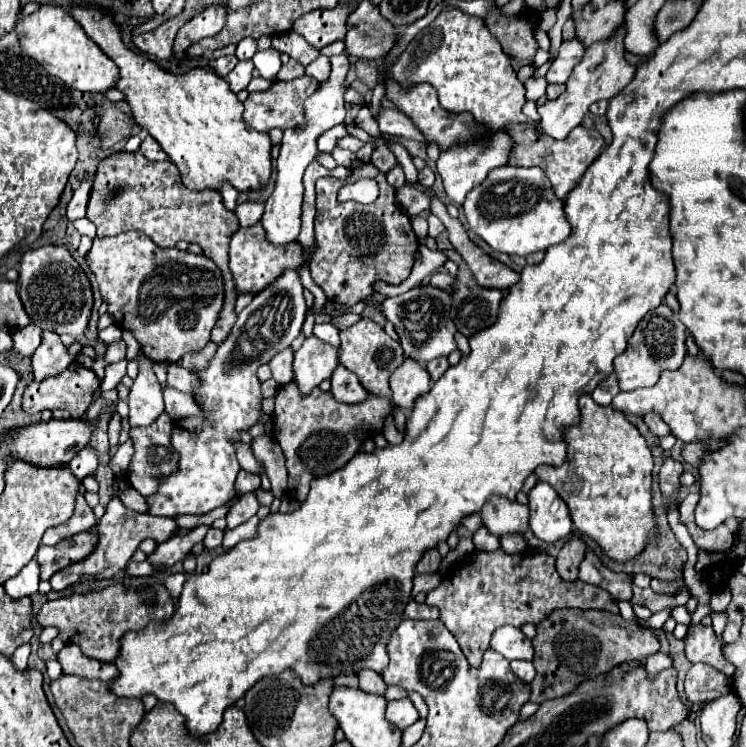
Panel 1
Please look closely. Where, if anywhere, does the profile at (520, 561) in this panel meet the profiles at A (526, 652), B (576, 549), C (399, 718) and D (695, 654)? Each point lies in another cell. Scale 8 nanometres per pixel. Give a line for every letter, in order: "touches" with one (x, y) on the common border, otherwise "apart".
A: touches (500, 627)
B: touches (561, 576)
C: apart
D: apart

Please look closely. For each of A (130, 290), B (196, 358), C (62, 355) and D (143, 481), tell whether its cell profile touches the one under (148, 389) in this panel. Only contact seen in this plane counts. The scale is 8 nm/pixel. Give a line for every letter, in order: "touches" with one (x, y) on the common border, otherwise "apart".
A: touches (145, 356)
B: apart
C: apart
D: touches (150, 423)

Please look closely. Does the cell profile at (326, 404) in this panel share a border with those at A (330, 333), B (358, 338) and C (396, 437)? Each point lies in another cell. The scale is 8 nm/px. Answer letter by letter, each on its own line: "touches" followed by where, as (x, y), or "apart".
A: apart
B: touches (381, 396)
C: touches (384, 424)

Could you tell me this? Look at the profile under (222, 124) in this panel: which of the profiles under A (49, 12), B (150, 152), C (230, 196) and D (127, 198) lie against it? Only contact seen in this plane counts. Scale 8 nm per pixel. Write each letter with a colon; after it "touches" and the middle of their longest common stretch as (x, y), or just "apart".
A: touches (97, 45)
B: touches (159, 145)
C: touches (230, 186)
D: touches (183, 182)

